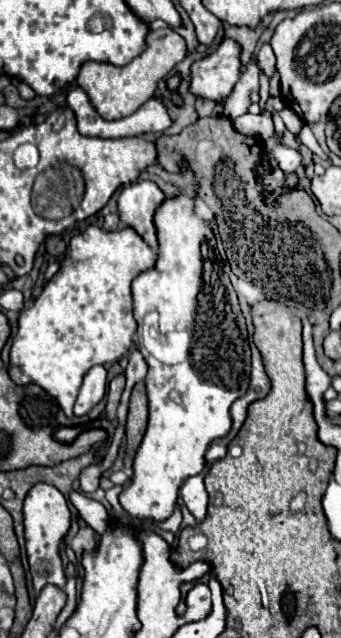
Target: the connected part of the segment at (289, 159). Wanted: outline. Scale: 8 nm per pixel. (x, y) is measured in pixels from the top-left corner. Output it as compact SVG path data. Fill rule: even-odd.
M274 138L266 140L266 148L272 152L272 156L278 160L280 168L282 168L286 174L292 174L292 172L300 166L300 160L302 160L302 158L300 158L298 150L286 148L286 146L278 144Z

